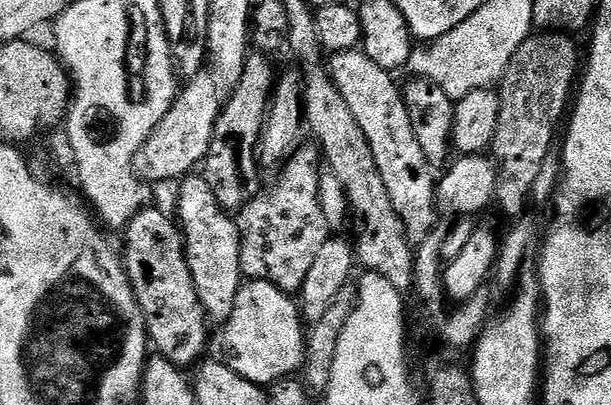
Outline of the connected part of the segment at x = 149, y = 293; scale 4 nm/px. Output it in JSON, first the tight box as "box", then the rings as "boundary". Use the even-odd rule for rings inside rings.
{"box":[121,209,209,368],"boundary":[[[151,209],[138,210],[125,227],[127,239],[124,240],[123,246],[121,242],[123,266],[127,270],[127,278],[131,282],[137,304],[145,316],[150,345],[154,347],[159,356],[172,362],[173,365],[180,368],[191,368],[204,357],[203,349],[207,346],[207,329],[209,329],[207,313],[201,308],[201,302],[189,272],[187,253],[183,247],[182,230],[179,229],[172,215],[170,218],[169,215],[162,214],[159,210]]]}

